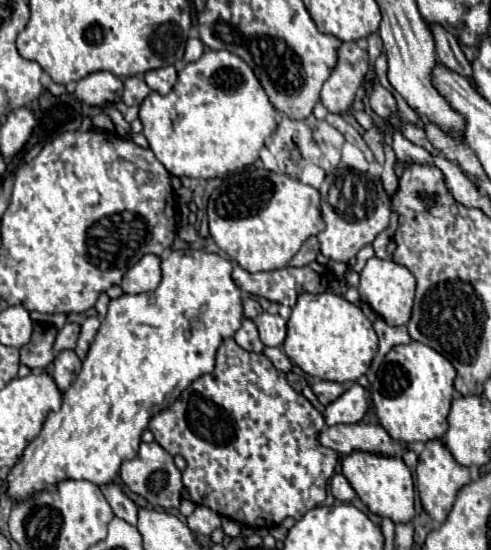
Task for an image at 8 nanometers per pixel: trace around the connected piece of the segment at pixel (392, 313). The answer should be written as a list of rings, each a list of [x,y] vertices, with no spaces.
[[[369,258],[365,268],[361,270],[361,280],[359,280],[359,296],[371,304],[371,308],[389,324],[389,326],[401,326],[407,324],[411,318],[411,308],[413,308],[413,294],[415,294],[415,278],[413,274],[393,262],[393,260],[383,260],[383,258]]]

